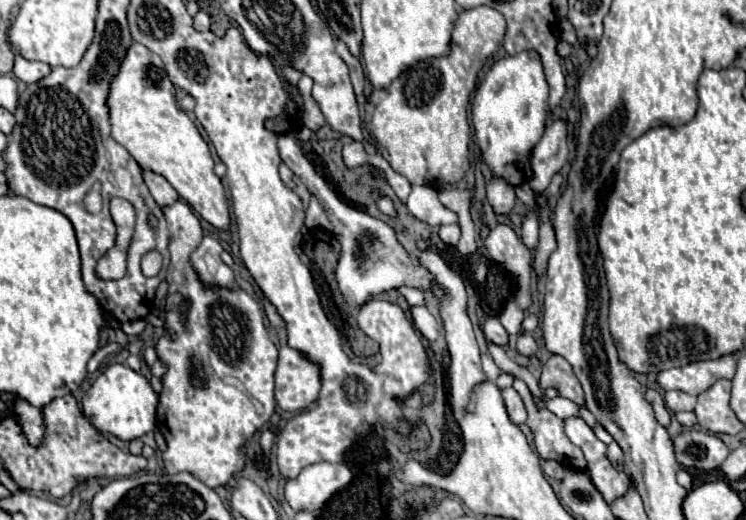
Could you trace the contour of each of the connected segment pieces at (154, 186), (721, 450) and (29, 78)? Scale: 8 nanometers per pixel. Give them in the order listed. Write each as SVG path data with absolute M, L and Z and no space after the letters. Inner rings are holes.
M143 171L143 179L145 179L153 199L157 201L157 205L167 207L167 205L171 205L171 203L175 203L179 199L177 191L167 183L165 177L161 177L157 173L151 173L151 171Z
M695 427L687 433L677 433L673 437L675 443L675 455L683 467L695 467L703 471L717 469L729 455L729 449L725 443L703 431L701 427Z
M19 53L15 57L15 65L13 65L13 75L17 79L21 79L23 83L37 83L41 77L45 77L51 71L51 67L47 63L39 63L39 61L29 61L23 59Z

